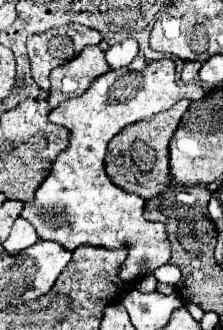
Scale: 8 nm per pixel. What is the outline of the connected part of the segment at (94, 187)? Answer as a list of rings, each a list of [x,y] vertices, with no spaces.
[[[136,56],[128,68],[108,70],[92,82],[92,86],[78,98],[70,98],[54,108],[48,116],[50,122],[66,126],[72,132],[68,148],[56,158],[52,172],[36,190],[34,204],[26,204],[22,216],[34,224],[40,240],[60,242],[64,248],[74,250],[82,244],[118,248],[128,244],[128,260],[120,268],[120,278],[130,282],[136,276],[152,274],[170,258],[170,244],[162,222],[144,218],[144,200],[128,194],[108,178],[104,170],[104,156],[108,142],[128,124],[168,110],[182,98],[200,100],[204,88],[198,84],[178,86],[174,80],[174,62],[170,58],[148,62]]]

